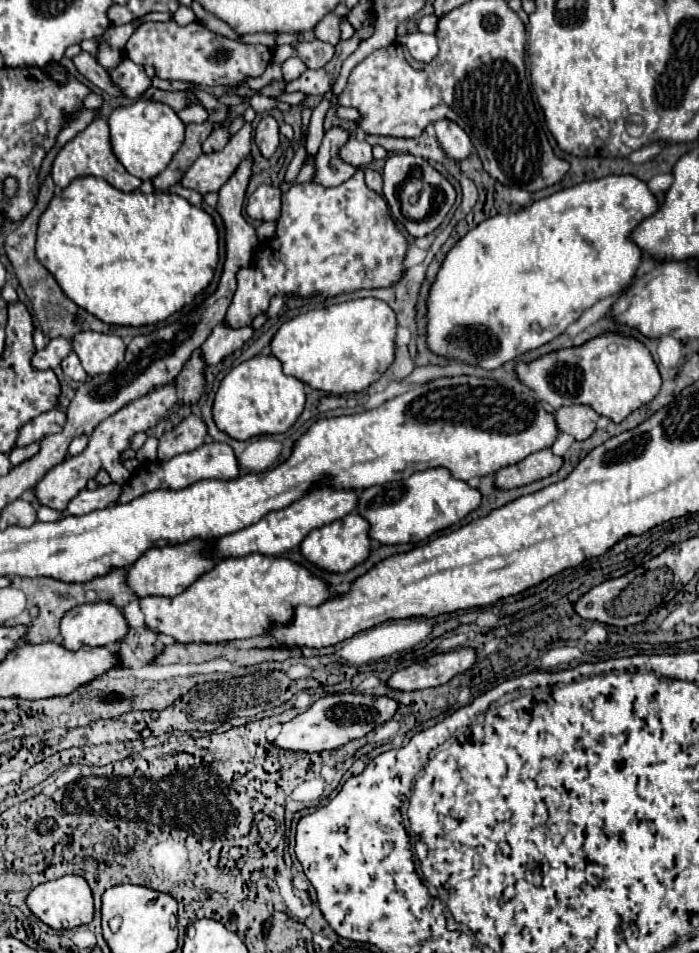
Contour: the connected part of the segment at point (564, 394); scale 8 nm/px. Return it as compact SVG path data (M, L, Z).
M617 334L599 336L581 348L559 350L531 364L521 364L517 366L517 376L555 410L561 406L585 404L615 424L623 422L637 408L649 404L661 390L661 376L649 350L641 342Z

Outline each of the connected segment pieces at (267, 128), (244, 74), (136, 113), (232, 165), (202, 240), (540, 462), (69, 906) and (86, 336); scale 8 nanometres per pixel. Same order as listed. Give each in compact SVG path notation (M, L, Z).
M263 116L255 128L255 144L265 158L269 158L279 146L279 124L273 116Z
M143 22L129 38L125 54L141 66L151 64L159 78L185 80L197 86L239 86L247 78L259 78L273 58L267 46L247 46L229 40L203 28L199 22L187 26L175 22Z
M137 100L129 106L115 108L107 120L111 130L113 154L127 168L129 174L141 180L151 180L159 172L163 172L173 154L181 148L185 134L185 124L173 108L169 108L167 104L159 104L157 110L147 110L147 106L151 106L151 102Z
M245 122L243 128L231 136L229 144L211 154L201 154L193 166L183 174L181 186L201 192L219 192L219 188L229 180L235 168L245 160L251 150L251 122Z
M83 176L83 178L75 178L69 188L65 188L61 192L61 196L55 196L51 200L51 204L47 206L47 210L43 212L41 220L39 220L39 230L37 230L37 258L39 262L55 276L55 280L59 282L61 290L83 310L91 312L93 316L97 316L99 320L103 320L105 324L119 324L119 326L151 326L157 322L167 320L167 316L179 312L183 306L191 304L211 282L219 264L219 232L217 226L213 222L213 218L203 210L197 208L193 204L189 204L185 198L181 198L179 194L169 194L169 192L151 192L151 194L143 194L139 190L135 192L121 192L117 188L113 188L111 184L107 184L103 178L97 176Z
M549 448L533 452L525 460L513 466L505 466L495 474L495 486L509 490L509 488L519 488L531 482L537 482L541 478L547 478L549 474L557 472L563 464L563 458L551 454Z
M61 876L57 880L39 884L29 892L27 906L43 924L47 924L53 930L77 928L93 920L93 896L85 878L81 876Z
M79 332L73 338L73 350L89 376L109 374L125 356L125 344L115 334Z

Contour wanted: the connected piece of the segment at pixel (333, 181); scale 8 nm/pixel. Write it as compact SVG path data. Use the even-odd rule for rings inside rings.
M333 126L331 130L325 132L321 148L315 156L317 174L313 182L323 184L323 186L339 186L357 172L357 168L339 160L339 150L348 139L349 132L342 129L341 126Z

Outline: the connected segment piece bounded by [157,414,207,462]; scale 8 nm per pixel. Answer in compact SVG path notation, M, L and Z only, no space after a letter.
M189 416L185 418L177 428L171 432L165 432L159 438L159 448L157 448L157 460L167 462L177 454L191 452L199 448L205 442L207 436L207 426L199 416Z

